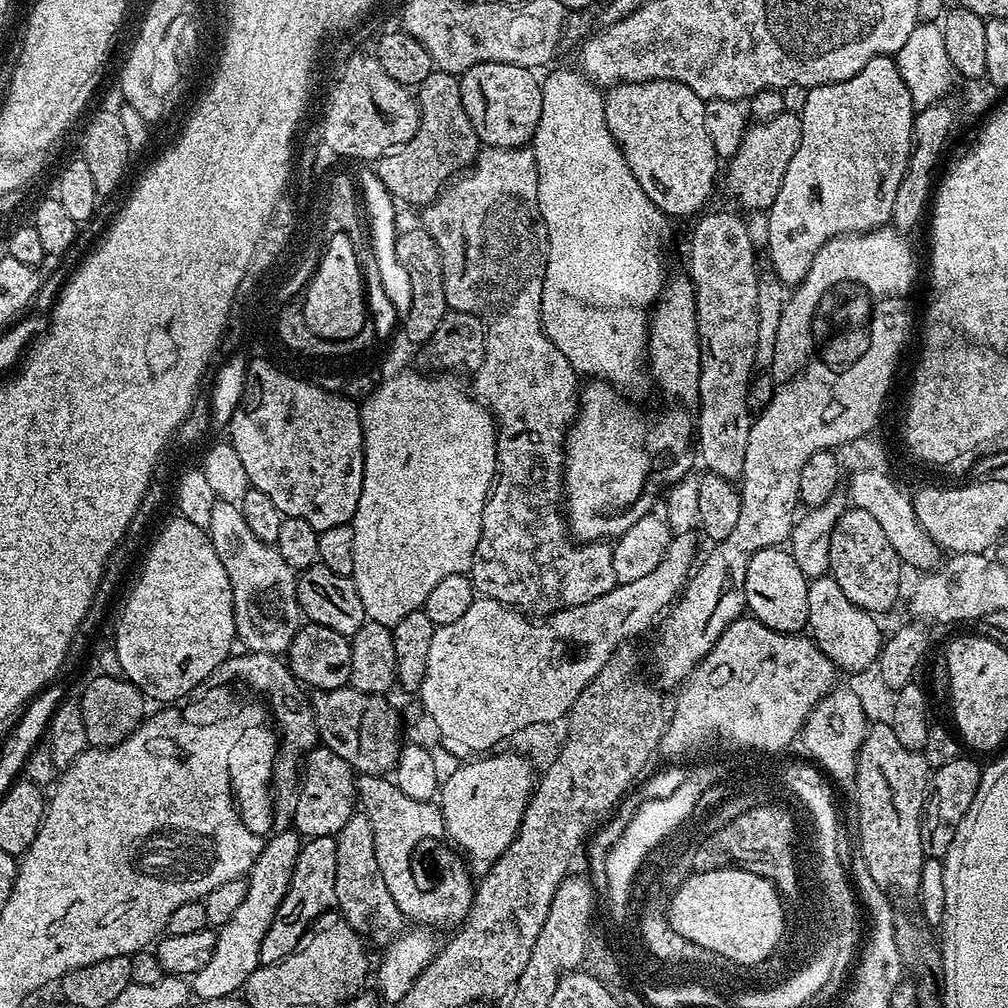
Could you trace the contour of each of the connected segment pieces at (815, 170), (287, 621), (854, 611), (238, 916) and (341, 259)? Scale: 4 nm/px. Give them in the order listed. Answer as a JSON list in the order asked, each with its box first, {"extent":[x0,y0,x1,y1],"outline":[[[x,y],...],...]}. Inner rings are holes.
[{"extent":[766,56,914,286],"outline":[[[891,56],[870,58],[854,78],[843,80],[837,84],[823,84],[817,88],[807,89],[804,109],[799,109],[800,129],[802,138],[798,150],[794,150],[794,158],[790,158],[790,167],[786,170],[786,178],[782,178],[782,190],[778,190],[778,198],[774,198],[772,207],[767,209],[768,216],[768,255],[766,260],[772,264],[778,278],[787,286],[798,286],[806,278],[818,250],[828,240],[836,236],[851,236],[857,232],[872,232],[875,228],[885,227],[892,219],[894,198],[898,195],[898,186],[902,186],[902,178],[908,169],[908,159],[912,157],[912,122],[914,107],[911,102],[910,90],[902,80],[895,59]]]},{"extent":[206,500,302,656],"outline":[[[217,500],[214,510],[210,513],[210,526],[206,531],[208,537],[212,539],[218,559],[226,569],[226,578],[230,578],[234,622],[239,643],[241,645],[244,643],[243,647],[249,652],[261,652],[271,656],[287,653],[288,647],[294,640],[294,634],[298,634],[302,623],[298,590],[296,589],[298,573],[290,566],[286,566],[286,561],[282,558],[282,554],[278,554],[276,547],[262,542],[260,538],[254,538],[254,532],[250,530],[250,526],[246,526],[246,518],[242,514],[239,504]]]},{"extent":[807,574,886,673],"outline":[[[831,574],[815,577],[808,585],[808,597],[810,614],[807,631],[810,639],[841,673],[864,672],[879,661],[880,647],[886,639],[885,633],[880,633],[880,624],[876,621],[879,619],[873,613],[862,610],[862,606],[854,606]]]},{"extent":[190,830,302,1000],"outline":[[[295,830],[276,832],[261,843],[258,858],[246,877],[248,885],[242,906],[238,906],[238,910],[230,914],[230,922],[223,924],[216,932],[214,954],[210,954],[210,962],[206,962],[202,970],[190,977],[190,992],[196,1000],[236,996],[250,974],[260,967],[262,938],[266,938],[266,930],[270,930],[270,922],[274,922],[274,914],[278,906],[282,906],[286,890],[290,890],[290,878],[294,874],[294,862],[298,862],[301,843],[302,837]]]},{"extent":[302,234,366,339],"outline":[[[334,234],[323,247],[315,272],[306,285],[302,298],[305,320],[310,330],[323,339],[349,339],[362,330],[366,321],[366,293],[356,250],[353,237]]]}]

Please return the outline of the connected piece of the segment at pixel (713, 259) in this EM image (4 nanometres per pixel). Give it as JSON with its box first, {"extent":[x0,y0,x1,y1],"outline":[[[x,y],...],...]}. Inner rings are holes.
{"extent":[686,212,759,482],"outline":[[[712,212],[695,221],[692,241],[688,244],[686,269],[696,288],[700,339],[694,444],[698,449],[699,463],[701,460],[707,471],[733,482],[743,477],[746,446],[750,442],[754,419],[753,409],[748,407],[748,386],[757,369],[759,280],[758,257],[752,236],[748,233],[748,224],[739,216],[741,213],[736,212]]]}

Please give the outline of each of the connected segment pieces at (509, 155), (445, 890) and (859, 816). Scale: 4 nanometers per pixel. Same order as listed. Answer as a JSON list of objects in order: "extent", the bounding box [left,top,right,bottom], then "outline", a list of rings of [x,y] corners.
[{"extent":[419,147,616,618],"outline":[[[485,147],[467,170],[461,171],[443,189],[440,195],[423,205],[419,223],[434,238],[440,251],[440,261],[444,271],[444,289],[449,309],[454,312],[474,314],[484,322],[484,341],[486,354],[476,368],[470,380],[470,388],[475,399],[479,400],[496,421],[496,467],[498,475],[493,483],[492,491],[488,494],[488,501],[482,510],[482,534],[478,538],[478,546],[474,550],[474,558],[470,575],[472,584],[481,597],[502,602],[508,608],[524,613],[529,618],[543,618],[552,616],[556,612],[566,610],[570,606],[582,606],[586,602],[594,602],[594,598],[602,598],[611,588],[616,587],[614,574],[614,558],[612,544],[608,542],[577,542],[566,519],[566,497],[564,495],[564,441],[568,439],[568,429],[576,418],[578,411],[578,374],[570,366],[566,354],[550,342],[542,322],[542,282],[546,278],[546,262],[548,261],[548,231],[546,222],[542,218],[542,210],[538,206],[538,170],[536,169],[536,155],[531,147],[522,148],[490,148]]]},{"extent":[356,775,474,930],"outline":[[[357,775],[356,798],[362,815],[370,818],[370,827],[374,830],[374,858],[378,858],[378,870],[382,870],[386,890],[390,890],[390,898],[394,898],[405,921],[433,930],[452,930],[463,924],[472,905],[474,876],[465,857],[446,839],[439,807],[432,800],[408,798],[395,782],[383,775]]]},{"extent":[856,723,930,897],"outline":[[[873,723],[860,747],[860,757],[856,760],[856,832],[860,835],[858,854],[866,862],[874,882],[878,882],[893,897],[915,897],[920,890],[922,866],[925,854],[922,850],[920,822],[926,811],[926,793],[930,788],[930,767],[924,761],[924,752],[906,750],[894,735],[891,723]]]}]

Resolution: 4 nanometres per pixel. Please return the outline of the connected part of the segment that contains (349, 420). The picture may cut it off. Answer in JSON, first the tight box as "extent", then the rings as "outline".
{"extent":[226,358,364,533],"outline":[[[252,358],[248,360],[245,390],[242,392],[241,401],[238,402],[233,417],[229,420],[226,429],[227,439],[234,446],[234,450],[238,450],[238,458],[246,470],[246,478],[249,485],[262,490],[262,494],[266,494],[266,498],[270,498],[270,502],[274,502],[274,506],[281,514],[284,516],[293,516],[294,518],[302,518],[306,522],[310,522],[310,526],[314,526],[319,533],[330,530],[330,526],[347,524],[351,521],[352,515],[358,510],[358,498],[362,494],[364,435],[362,434],[360,417],[353,412],[353,408],[349,407],[349,404],[344,404],[344,401],[332,400],[331,397],[324,396],[324,393],[316,391],[315,388],[308,388],[308,385],[288,380],[287,376],[281,376],[280,369],[273,372],[275,366],[276,364],[271,359],[258,358],[258,360],[254,360]]]}

